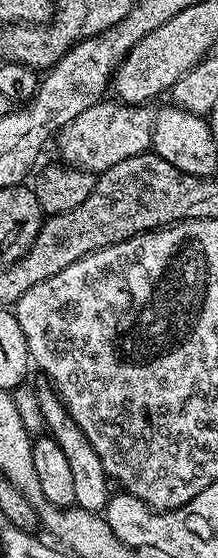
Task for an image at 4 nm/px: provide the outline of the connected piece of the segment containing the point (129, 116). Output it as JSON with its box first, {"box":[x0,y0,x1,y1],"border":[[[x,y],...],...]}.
{"box":[55,102,154,174],"border":[[[120,102],[105,103],[92,104],[87,110],[83,110],[83,114],[79,114],[79,118],[72,120],[69,125],[57,133],[55,145],[57,144],[57,152],[61,155],[58,157],[69,167],[81,168],[85,172],[100,174],[107,171],[111,166],[115,166],[115,162],[123,162],[123,158],[131,158],[132,156],[138,156],[141,152],[150,151],[153,142],[154,109],[149,106]]]}

